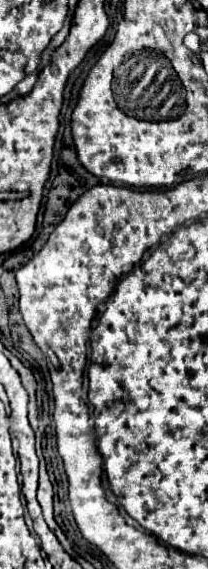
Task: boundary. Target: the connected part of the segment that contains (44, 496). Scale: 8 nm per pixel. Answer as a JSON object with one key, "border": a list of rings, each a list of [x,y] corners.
{"border":[[[38,487],[38,503],[40,503],[40,507],[42,507],[42,511],[44,511],[44,517],[46,517],[46,521],[52,525],[50,529],[54,529],[54,531],[62,531],[62,529],[58,529],[58,525],[54,523],[54,519],[52,519],[52,487]]]}

